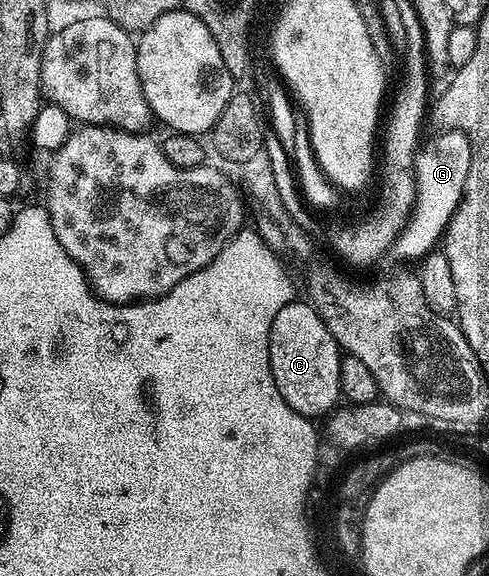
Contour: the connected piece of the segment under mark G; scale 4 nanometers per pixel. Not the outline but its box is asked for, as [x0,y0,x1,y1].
[389,130,471,261]

